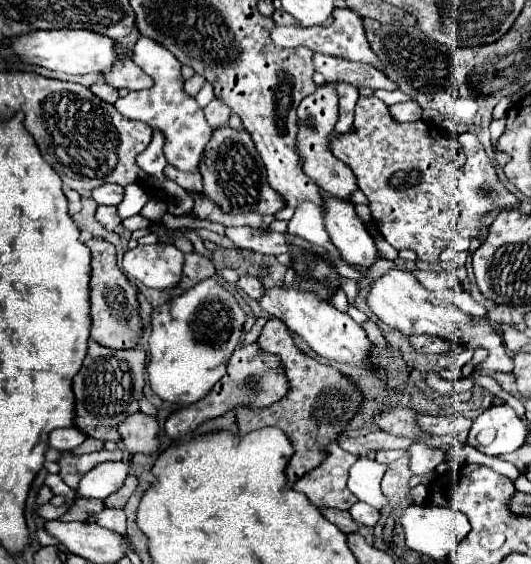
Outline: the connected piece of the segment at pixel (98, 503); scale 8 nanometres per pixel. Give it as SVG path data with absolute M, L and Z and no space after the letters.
M78 498L74 508L70 508L64 516L60 516L60 520L88 520L90 516L102 512L106 506L104 506L104 500L90 500L90 498Z

